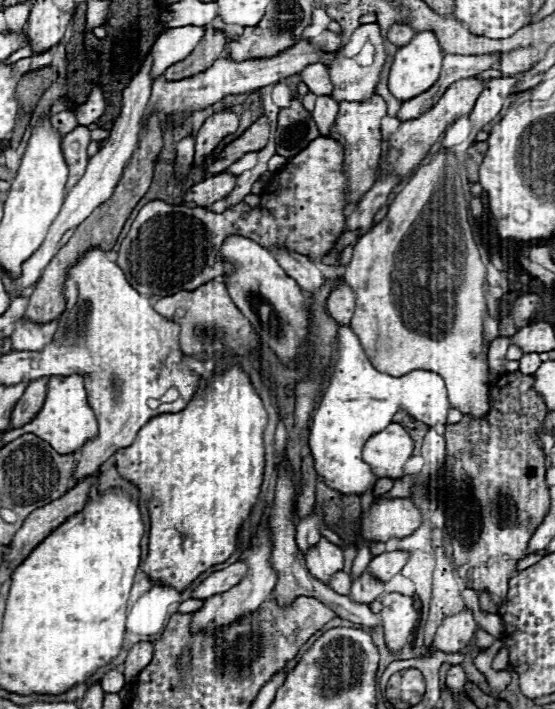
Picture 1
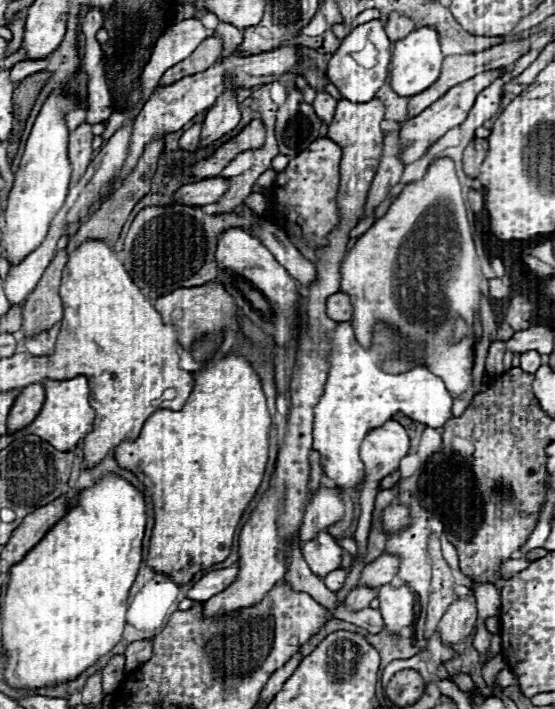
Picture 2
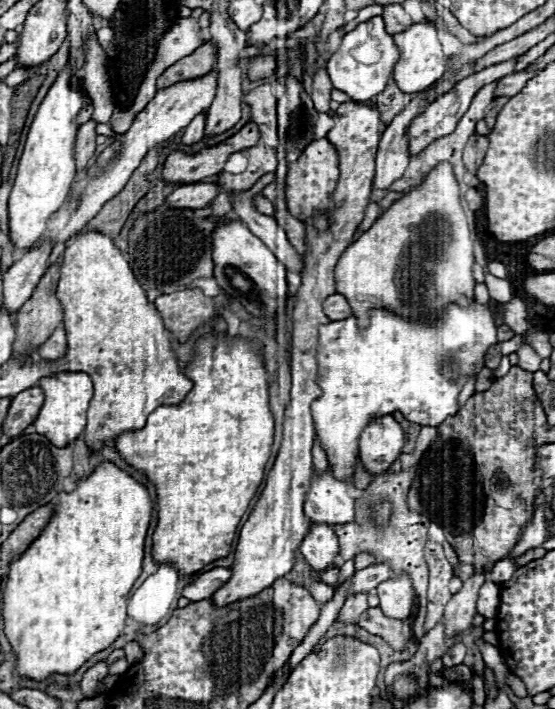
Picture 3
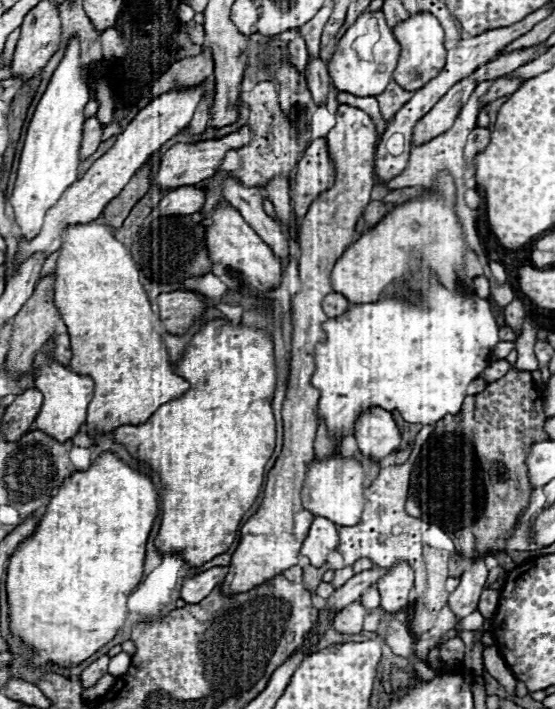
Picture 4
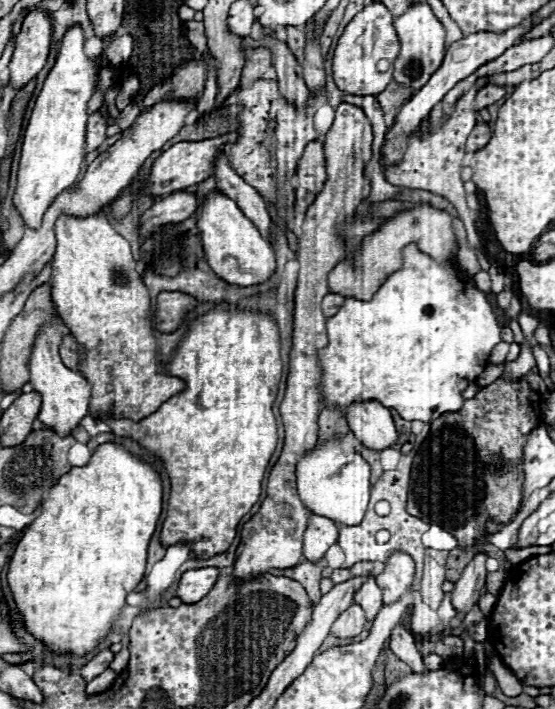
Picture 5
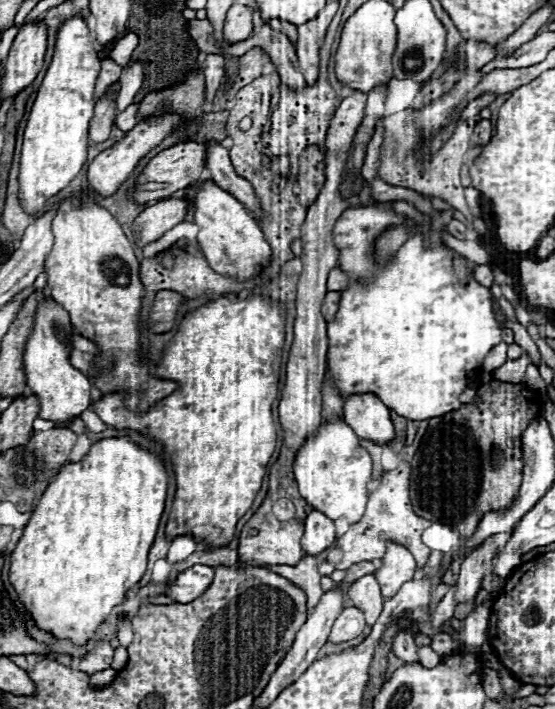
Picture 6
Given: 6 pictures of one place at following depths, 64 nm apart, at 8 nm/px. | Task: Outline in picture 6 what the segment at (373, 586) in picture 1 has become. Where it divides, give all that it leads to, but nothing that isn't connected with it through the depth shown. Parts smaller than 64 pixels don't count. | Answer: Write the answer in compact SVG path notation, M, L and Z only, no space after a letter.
M350 606L350 608L346 608L346 610L336 618L328 640L334 642L334 644L352 640L352 638L356 638L356 636L362 634L364 626L366 626L364 614L362 614L356 606Z

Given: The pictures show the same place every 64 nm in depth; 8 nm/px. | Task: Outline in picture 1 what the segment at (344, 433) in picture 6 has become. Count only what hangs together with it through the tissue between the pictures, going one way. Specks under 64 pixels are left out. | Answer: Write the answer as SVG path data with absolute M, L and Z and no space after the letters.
M310 514L296 524L296 542L302 554L306 554L320 540L320 532L318 532L320 524L322 524L322 516L318 514Z

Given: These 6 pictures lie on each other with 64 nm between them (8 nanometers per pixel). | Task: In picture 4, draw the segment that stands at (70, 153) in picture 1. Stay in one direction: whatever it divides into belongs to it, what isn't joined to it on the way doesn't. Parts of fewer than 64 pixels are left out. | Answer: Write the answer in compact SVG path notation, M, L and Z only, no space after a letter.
M88 118L84 122L82 130L82 142L80 142L80 162L84 162L88 156L92 156L100 144L102 136L102 124L96 118Z

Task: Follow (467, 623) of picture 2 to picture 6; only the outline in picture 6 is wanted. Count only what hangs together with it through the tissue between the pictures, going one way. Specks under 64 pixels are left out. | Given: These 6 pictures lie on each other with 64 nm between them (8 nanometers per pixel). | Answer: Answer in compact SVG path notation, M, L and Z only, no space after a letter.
M488 538L480 548L476 548L462 564L460 568L460 578L456 582L456 592L454 598L458 604L462 602L472 602L478 594L478 590L482 588L482 578L486 574L486 564L496 556L498 548L492 542L492 538Z

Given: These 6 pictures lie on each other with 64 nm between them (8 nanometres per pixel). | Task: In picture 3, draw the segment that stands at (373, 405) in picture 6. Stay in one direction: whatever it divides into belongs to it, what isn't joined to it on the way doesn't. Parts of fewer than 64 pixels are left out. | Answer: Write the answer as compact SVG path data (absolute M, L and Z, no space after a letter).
M382 416L370 422L360 436L360 462L376 478L390 470L402 454L404 444L402 426L392 416Z

